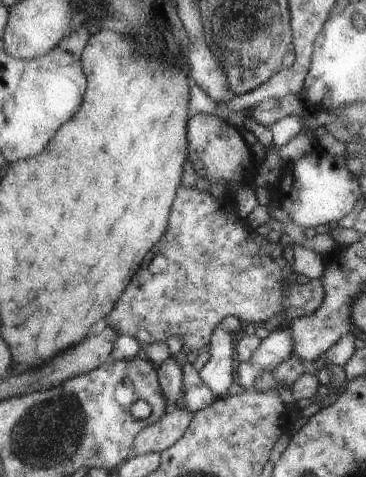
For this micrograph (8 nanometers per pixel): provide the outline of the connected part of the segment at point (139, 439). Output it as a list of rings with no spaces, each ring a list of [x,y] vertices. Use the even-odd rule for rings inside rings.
[[[181,406],[169,411],[144,426],[134,437],[130,444],[129,456],[142,455],[153,451],[161,452],[171,446],[187,428],[193,418],[194,412],[185,410]]]

